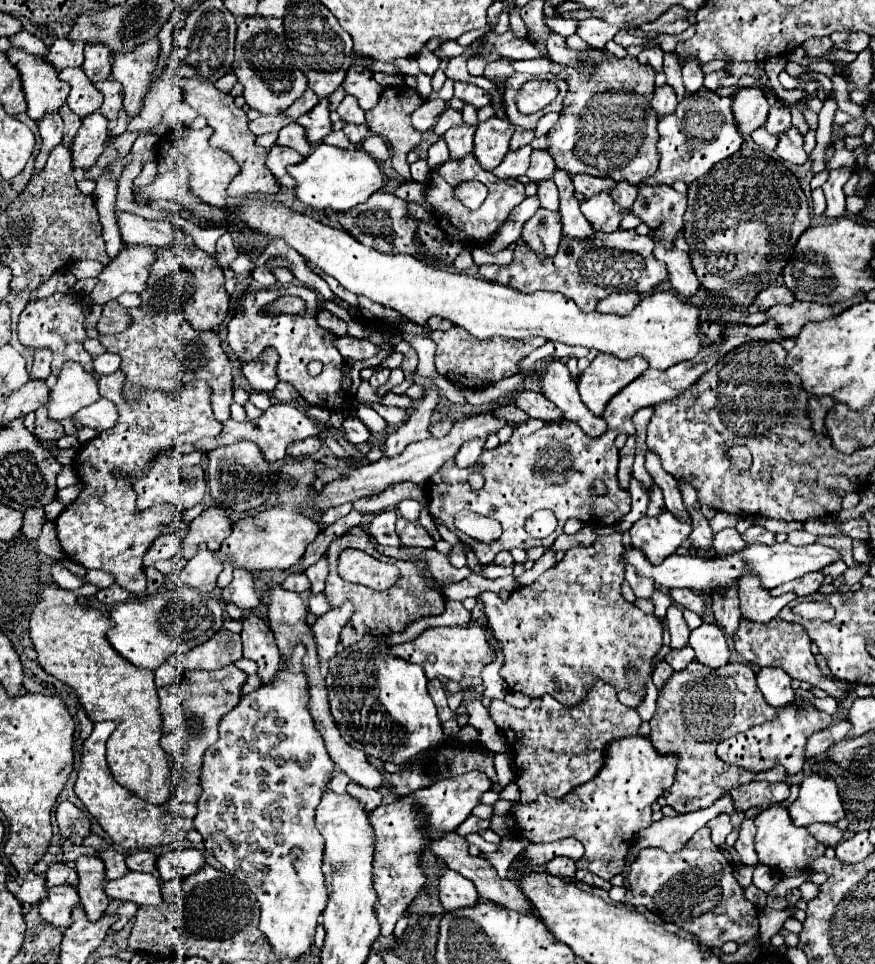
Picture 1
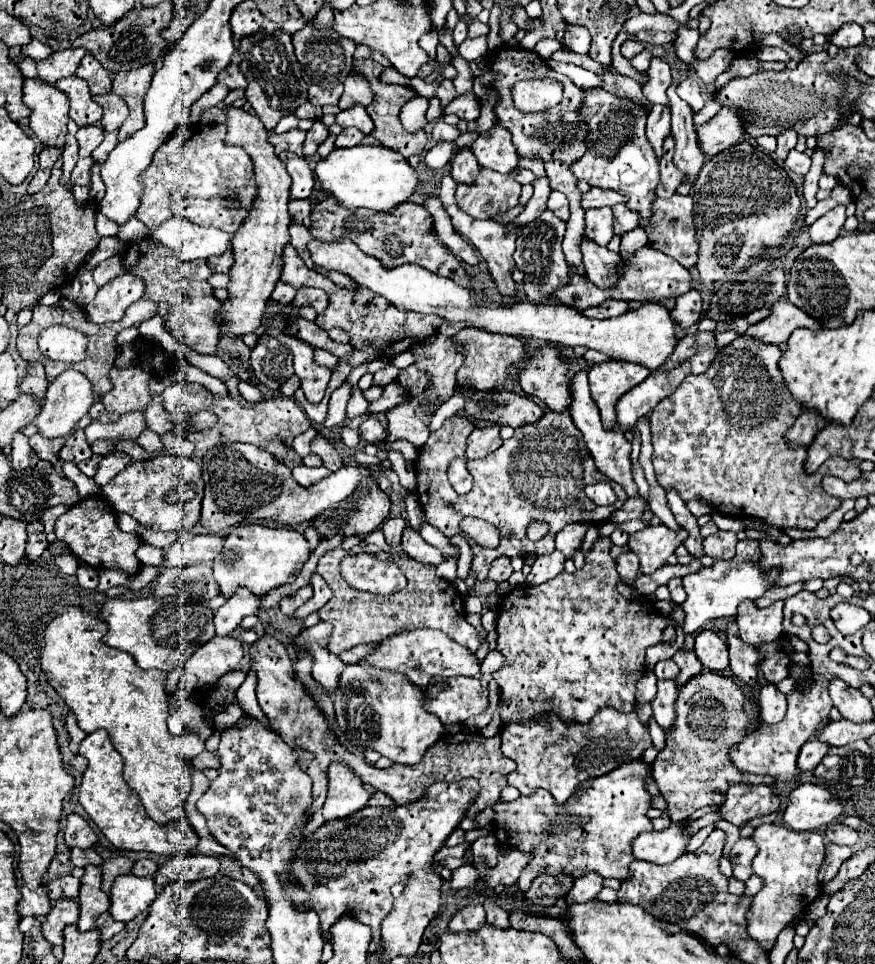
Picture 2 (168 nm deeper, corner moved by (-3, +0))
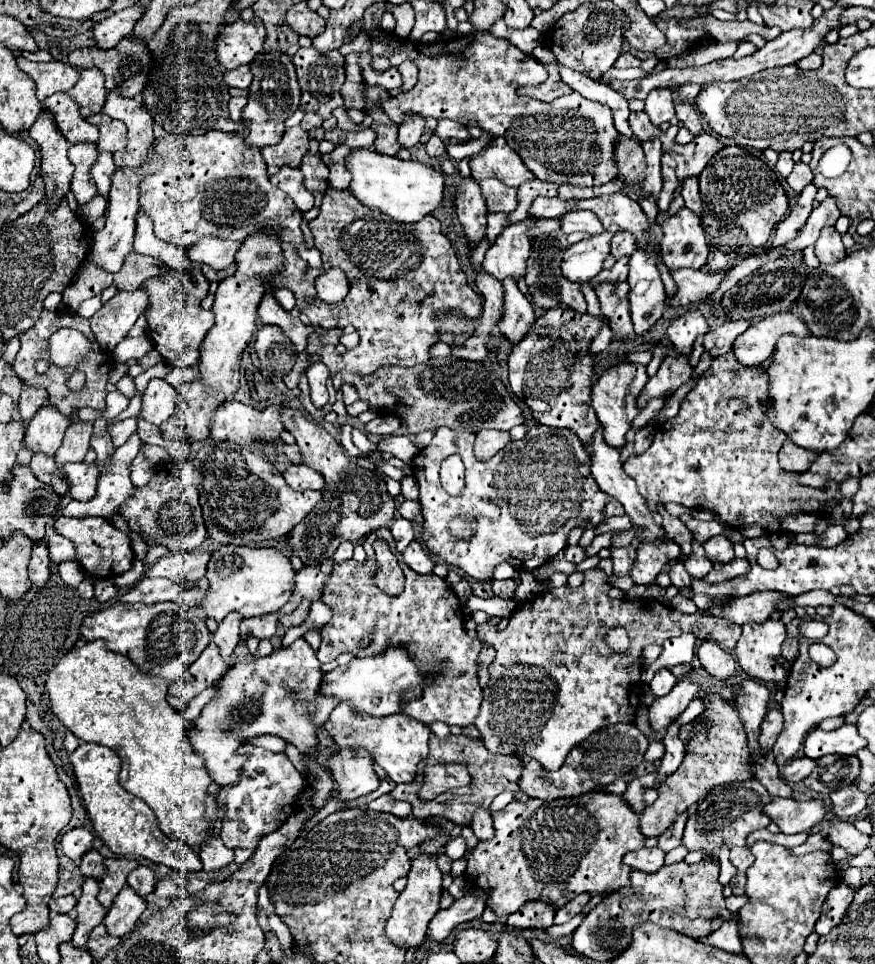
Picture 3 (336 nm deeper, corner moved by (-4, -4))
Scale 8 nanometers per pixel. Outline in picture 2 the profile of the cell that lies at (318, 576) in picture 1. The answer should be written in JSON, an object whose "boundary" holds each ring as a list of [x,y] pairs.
{"boundary":[[[314,574],[310,580],[310,586],[314,588],[314,596],[294,612],[294,618],[306,618],[312,612],[318,612],[330,598],[332,598],[332,590],[328,588],[328,584],[324,582],[324,578],[320,574]]]}

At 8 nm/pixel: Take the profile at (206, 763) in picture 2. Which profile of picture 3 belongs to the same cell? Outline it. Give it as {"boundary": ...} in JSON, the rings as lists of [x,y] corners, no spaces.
{"boundary":[[[305,638],[295,640],[289,648],[275,650],[271,656],[233,664],[231,672],[219,682],[219,694],[195,720],[197,732],[189,734],[195,752],[205,760],[209,776],[219,786],[235,784],[235,780],[239,780],[239,768],[243,766],[243,758],[235,756],[235,750],[251,736],[273,734],[295,744],[301,754],[307,752],[307,748],[315,744],[315,728],[323,726],[339,704],[339,700],[321,694],[323,676],[317,652]]]}

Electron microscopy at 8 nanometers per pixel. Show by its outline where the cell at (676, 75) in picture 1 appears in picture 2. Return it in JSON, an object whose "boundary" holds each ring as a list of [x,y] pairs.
{"boundary":[[[676,84],[668,88],[668,98],[670,98],[670,112],[672,112],[672,136],[676,142],[676,154],[674,154],[674,164],[676,168],[686,176],[688,184],[694,184],[698,172],[702,170],[702,164],[706,162],[704,154],[698,148],[696,140],[696,128],[692,124],[694,112],[682,104],[682,100],[676,96]]]}

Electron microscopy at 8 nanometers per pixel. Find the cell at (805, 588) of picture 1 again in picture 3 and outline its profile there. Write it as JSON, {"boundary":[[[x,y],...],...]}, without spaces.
{"boundary":[[[755,592],[735,600],[731,608],[715,608],[713,616],[723,616],[739,626],[747,622],[765,622],[785,598],[783,592]]]}

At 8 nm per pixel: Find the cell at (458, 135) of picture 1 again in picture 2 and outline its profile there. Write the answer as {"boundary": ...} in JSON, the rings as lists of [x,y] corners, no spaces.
{"boundary":[[[458,150],[452,158],[452,178],[458,184],[474,184],[480,166],[470,150]]]}

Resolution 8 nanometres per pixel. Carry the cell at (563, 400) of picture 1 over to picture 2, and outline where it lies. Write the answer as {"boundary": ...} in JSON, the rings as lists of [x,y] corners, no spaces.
{"boundary":[[[586,370],[584,372],[578,372],[574,378],[572,378],[572,404],[570,404],[570,416],[576,424],[576,428],[582,432],[584,436],[584,442],[588,446],[588,452],[590,456],[594,458],[594,464],[596,468],[606,474],[610,480],[618,482],[626,494],[630,498],[636,498],[638,496],[638,486],[634,484],[632,480],[632,472],[630,472],[630,442],[624,438],[624,434],[620,430],[604,430],[602,422],[600,422],[600,414],[598,414],[598,406],[594,404],[592,396],[590,396],[590,390],[588,390],[588,378],[586,378]]]}

